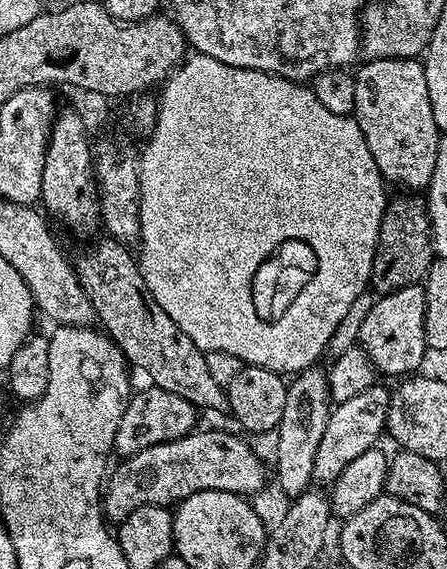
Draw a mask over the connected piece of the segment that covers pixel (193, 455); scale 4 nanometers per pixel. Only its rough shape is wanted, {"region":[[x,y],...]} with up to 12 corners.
{"region":[[194,430],[120,460],[103,487],[119,525],[200,491],[242,497],[267,464],[229,431]]}

